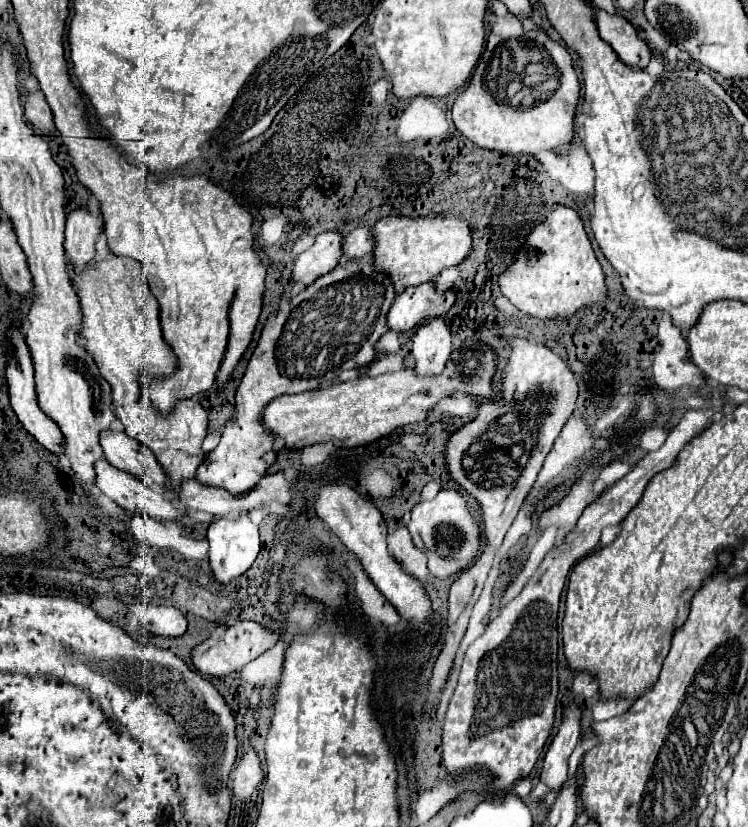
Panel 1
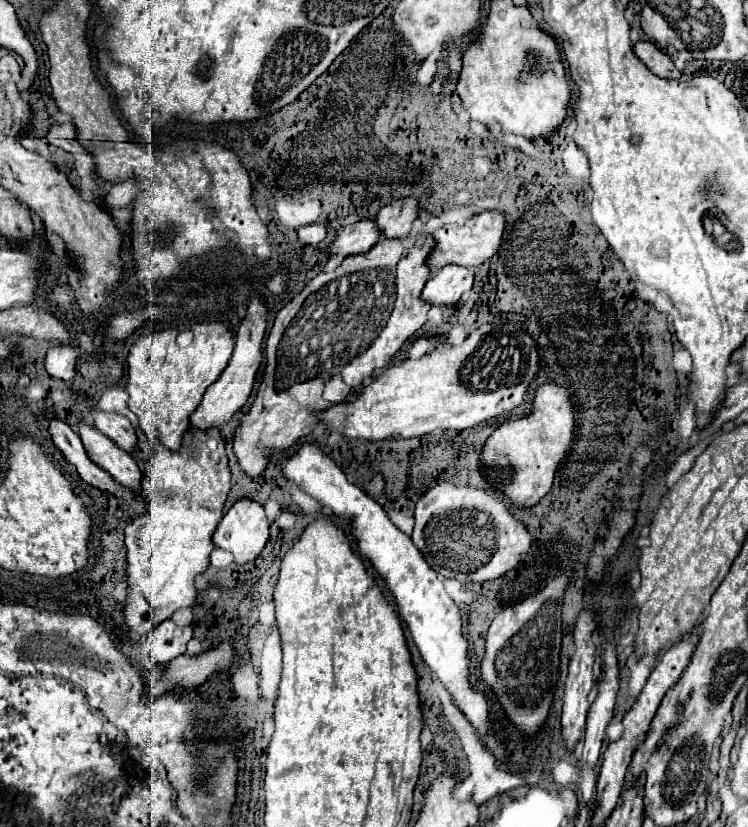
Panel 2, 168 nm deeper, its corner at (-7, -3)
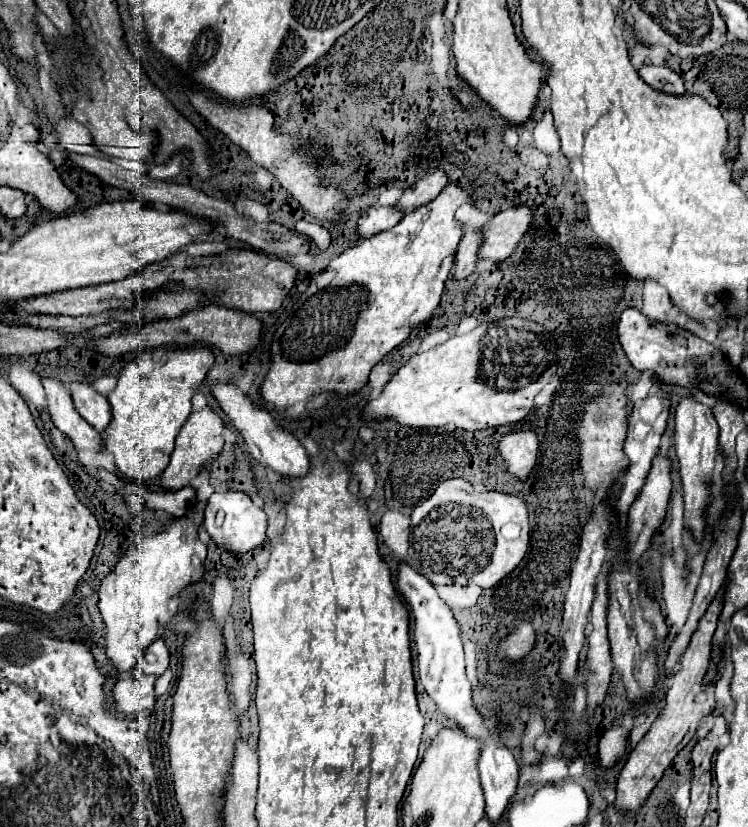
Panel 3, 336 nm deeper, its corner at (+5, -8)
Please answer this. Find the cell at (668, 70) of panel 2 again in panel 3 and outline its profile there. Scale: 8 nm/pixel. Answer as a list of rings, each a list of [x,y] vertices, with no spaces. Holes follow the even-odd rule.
[[[641,66],[639,68],[639,76],[653,88],[657,90],[663,90],[663,92],[669,92],[669,94],[685,94],[685,88],[683,88],[683,80],[677,72],[673,72],[671,68],[663,66]]]

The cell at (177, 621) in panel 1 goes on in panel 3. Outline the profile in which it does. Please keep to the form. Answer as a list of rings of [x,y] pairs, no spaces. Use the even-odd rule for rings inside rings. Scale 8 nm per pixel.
[[[163,638],[155,640],[153,644],[149,644],[149,648],[145,650],[145,656],[143,656],[143,662],[141,662],[141,670],[145,674],[155,674],[155,676],[161,676],[167,666],[169,666],[169,648],[165,644]]]

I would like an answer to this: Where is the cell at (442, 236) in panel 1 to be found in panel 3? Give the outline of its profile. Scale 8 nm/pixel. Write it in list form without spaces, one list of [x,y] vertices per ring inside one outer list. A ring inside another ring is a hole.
[[[515,206],[495,214],[485,222],[485,240],[481,240],[481,260],[501,262],[511,256],[519,240],[533,222],[533,210]]]

